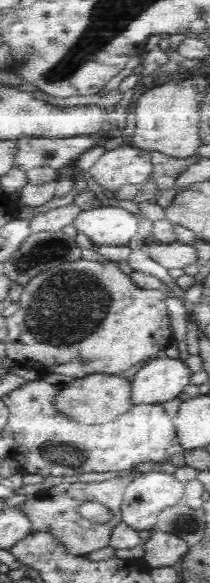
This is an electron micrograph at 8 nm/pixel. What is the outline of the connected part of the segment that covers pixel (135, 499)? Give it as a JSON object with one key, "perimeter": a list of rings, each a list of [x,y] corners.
{"perimeter":[[[159,470],[131,479],[122,497],[121,523],[137,532],[153,528],[157,516],[164,509],[179,504],[184,495],[185,485]]]}

